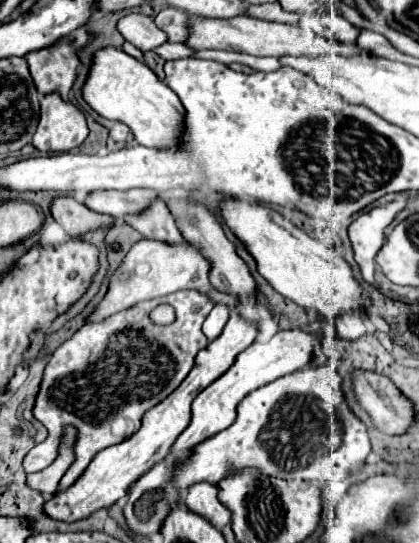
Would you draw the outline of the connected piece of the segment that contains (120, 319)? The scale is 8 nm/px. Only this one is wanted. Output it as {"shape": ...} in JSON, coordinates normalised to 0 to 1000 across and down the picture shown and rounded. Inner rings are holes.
{"shape":[[[444,532],[339,554],[243,595],[200,599],[162,628],[153,628],[124,650],[124,661],[105,680],[95,720],[76,753],[81,768],[119,794],[119,808],[67,831],[57,842],[62,871],[100,867],[129,853],[153,786],[162,783],[186,790],[186,805],[172,823],[181,845],[153,871],[143,901],[167,897],[239,827],[310,805],[334,786],[339,764],[391,738],[439,702],[453,687],[453,661],[496,635],[496,624],[482,613],[482,595],[506,565],[511,554],[501,554],[496,543]],[[382,558],[415,565],[415,595],[363,595],[358,573]],[[477,569],[487,569],[487,576],[477,576]],[[196,772],[215,772],[215,779]]]}

